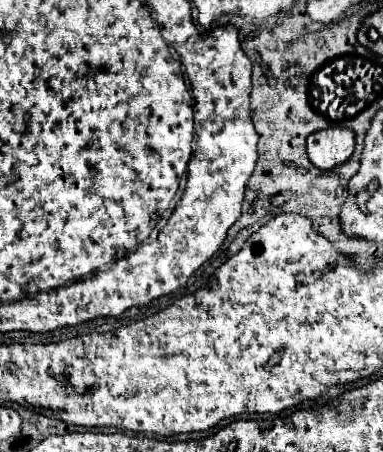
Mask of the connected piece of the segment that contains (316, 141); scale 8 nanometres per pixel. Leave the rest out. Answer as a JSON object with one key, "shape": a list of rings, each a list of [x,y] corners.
{"shape":[[[330,126],[308,136],[308,158],[320,170],[332,170],[350,160],[356,134],[344,126]]]}

